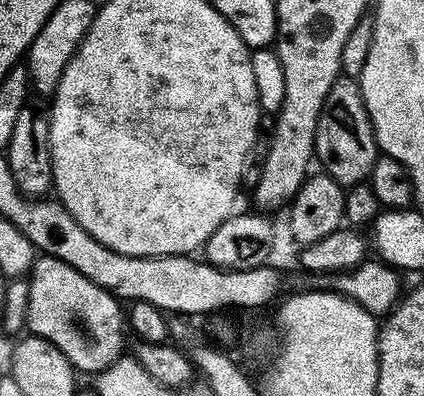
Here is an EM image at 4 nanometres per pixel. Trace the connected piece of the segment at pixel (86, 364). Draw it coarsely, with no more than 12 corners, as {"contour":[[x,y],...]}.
{"contour":[[37,255],[27,331],[99,374],[125,351],[121,301]]}

